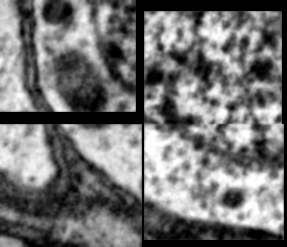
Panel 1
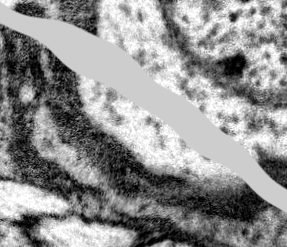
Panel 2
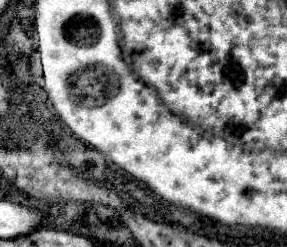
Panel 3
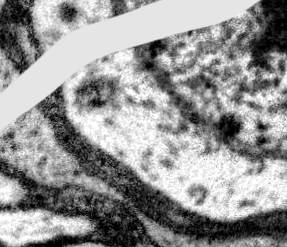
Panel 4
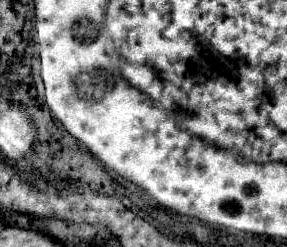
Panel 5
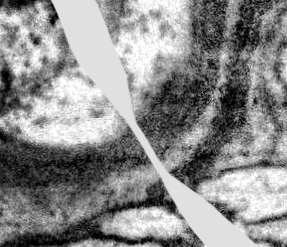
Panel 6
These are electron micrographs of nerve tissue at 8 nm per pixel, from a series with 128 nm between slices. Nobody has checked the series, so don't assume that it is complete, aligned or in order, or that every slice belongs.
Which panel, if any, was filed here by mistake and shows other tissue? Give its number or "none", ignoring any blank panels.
none

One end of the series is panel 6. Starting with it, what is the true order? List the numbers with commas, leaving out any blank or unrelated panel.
6, 2, 4, 3, 5, 1

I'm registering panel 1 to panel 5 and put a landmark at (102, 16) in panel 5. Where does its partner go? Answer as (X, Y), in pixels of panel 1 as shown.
(94, 4)

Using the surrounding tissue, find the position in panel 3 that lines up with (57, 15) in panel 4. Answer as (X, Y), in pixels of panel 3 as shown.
(69, 34)

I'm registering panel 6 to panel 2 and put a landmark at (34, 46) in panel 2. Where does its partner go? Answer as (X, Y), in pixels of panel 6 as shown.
(259, 28)

